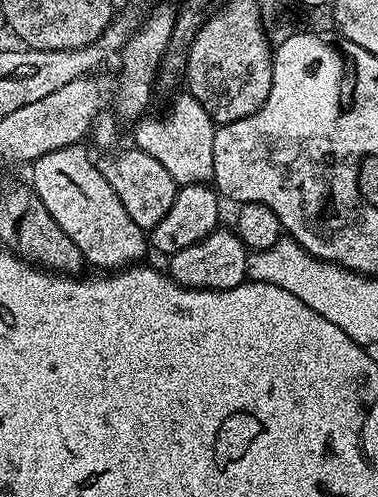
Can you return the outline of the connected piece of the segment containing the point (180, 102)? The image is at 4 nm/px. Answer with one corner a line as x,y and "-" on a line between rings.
182,93
167,107
164,115
156,119
143,117
134,124
135,143
138,150
149,153
153,161
158,161
176,185
193,185
194,183
210,184
213,173
213,137
216,124
205,107
189,93

